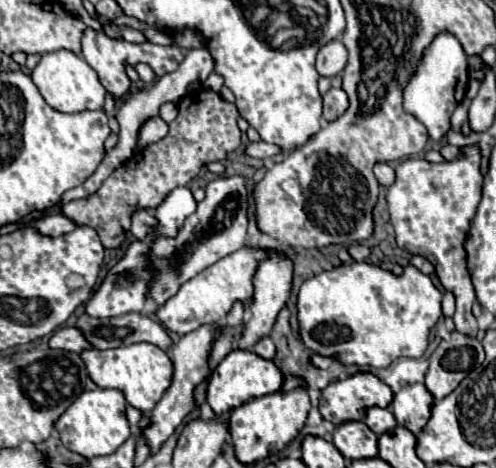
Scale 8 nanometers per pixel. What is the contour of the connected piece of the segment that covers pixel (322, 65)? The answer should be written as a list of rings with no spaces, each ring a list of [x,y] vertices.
[[[332,40],[326,46],[320,48],[318,56],[316,56],[316,70],[320,76],[336,76],[342,74],[342,70],[346,68],[346,48],[340,40]]]

